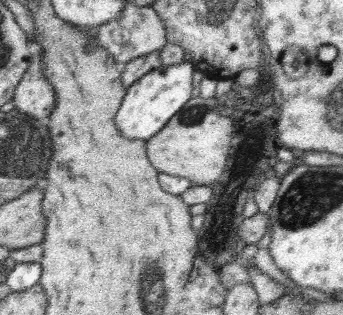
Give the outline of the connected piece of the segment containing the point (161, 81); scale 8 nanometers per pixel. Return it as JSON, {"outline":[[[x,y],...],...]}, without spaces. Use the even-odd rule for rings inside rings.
{"outline":[[[190,61],[170,66],[161,65],[143,74],[127,88],[116,113],[116,129],[127,140],[148,141],[160,133],[172,118],[192,98],[192,74],[195,70]]]}

